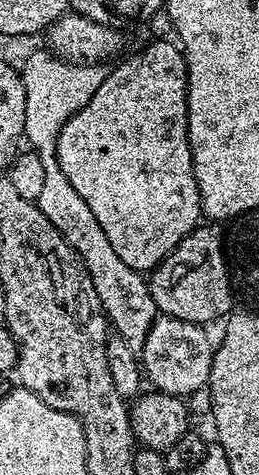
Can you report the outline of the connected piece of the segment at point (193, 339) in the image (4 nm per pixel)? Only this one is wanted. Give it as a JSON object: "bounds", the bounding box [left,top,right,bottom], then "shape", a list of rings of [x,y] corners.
{"bounds":[138,316,214,399],"shape":[[[157,316],[146,335],[145,345],[138,353],[142,373],[153,390],[168,393],[172,397],[188,399],[191,393],[203,390],[212,370],[214,341],[208,338],[209,330],[182,319]]]}

